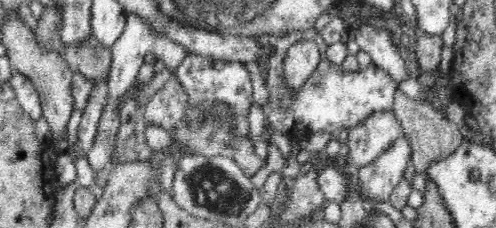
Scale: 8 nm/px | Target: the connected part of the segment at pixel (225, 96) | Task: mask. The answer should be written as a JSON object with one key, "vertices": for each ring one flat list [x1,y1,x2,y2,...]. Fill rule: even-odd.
{"vertices":[[189,53,183,63,177,67,175,77,180,81,183,89,186,89,190,110,194,110,194,107,197,106,196,112,199,111,205,102,209,102,210,105,217,103,226,112,226,119,228,120,226,125,230,126,229,132,232,135,235,135,235,137,245,137,249,133,249,119,247,115,249,115,254,101,251,77,244,64,239,61,221,61,220,59,211,59,210,57]]}

